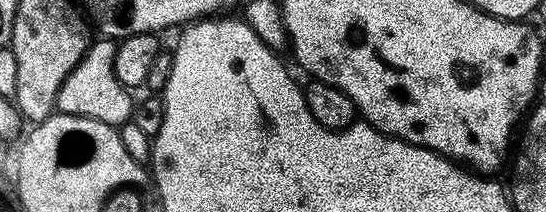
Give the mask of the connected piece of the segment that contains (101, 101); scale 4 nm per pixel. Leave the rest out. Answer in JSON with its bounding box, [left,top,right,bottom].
[57,38,134,126]

